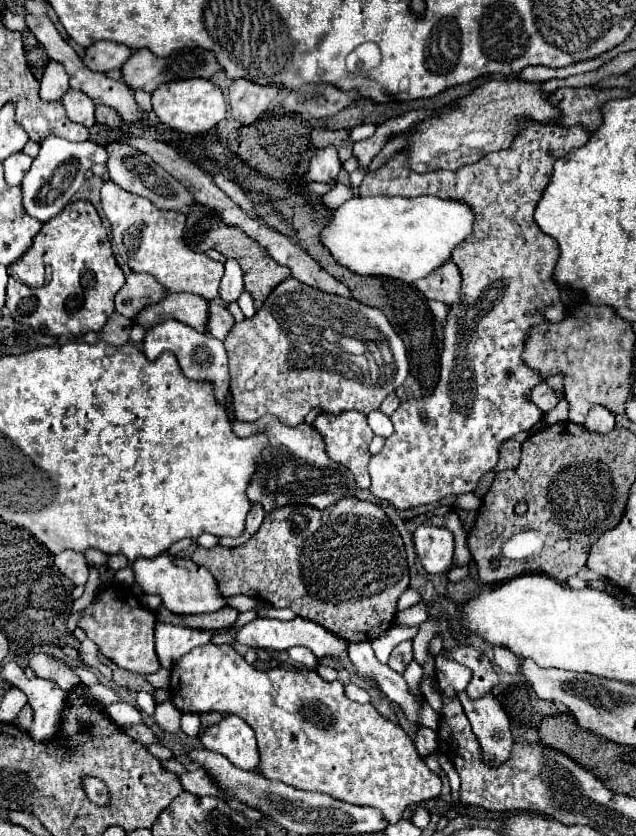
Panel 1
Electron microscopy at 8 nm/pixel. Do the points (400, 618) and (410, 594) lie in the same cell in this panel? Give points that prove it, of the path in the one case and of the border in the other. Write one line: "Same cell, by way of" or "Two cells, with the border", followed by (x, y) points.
Two cells, with the border (398, 612), (411, 608), (413, 607), (413, 605), (420, 603), (422, 600)

